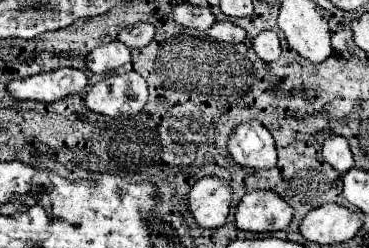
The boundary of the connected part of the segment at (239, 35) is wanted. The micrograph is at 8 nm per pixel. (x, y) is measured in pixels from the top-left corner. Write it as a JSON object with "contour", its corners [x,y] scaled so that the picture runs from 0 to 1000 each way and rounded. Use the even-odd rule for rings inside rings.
{"contour":[[[583,89],[561,129],[583,161],[604,161],[604,169],[626,169],[626,177],[659,169],[669,153],[664,121],[637,105],[637,97],[626,97],[626,89]]]}

